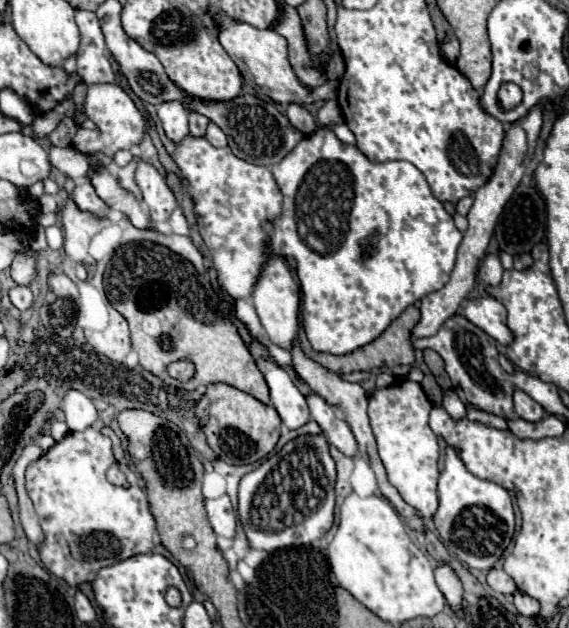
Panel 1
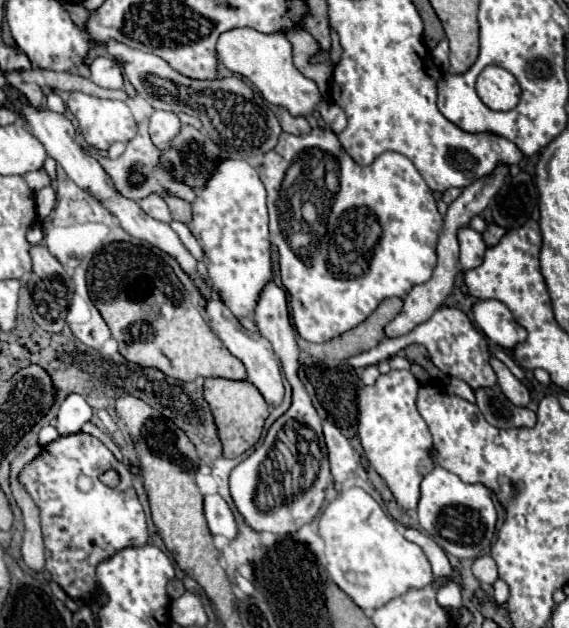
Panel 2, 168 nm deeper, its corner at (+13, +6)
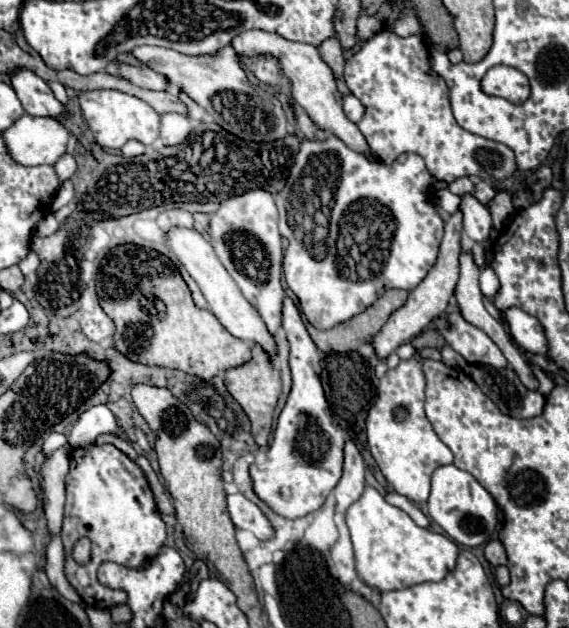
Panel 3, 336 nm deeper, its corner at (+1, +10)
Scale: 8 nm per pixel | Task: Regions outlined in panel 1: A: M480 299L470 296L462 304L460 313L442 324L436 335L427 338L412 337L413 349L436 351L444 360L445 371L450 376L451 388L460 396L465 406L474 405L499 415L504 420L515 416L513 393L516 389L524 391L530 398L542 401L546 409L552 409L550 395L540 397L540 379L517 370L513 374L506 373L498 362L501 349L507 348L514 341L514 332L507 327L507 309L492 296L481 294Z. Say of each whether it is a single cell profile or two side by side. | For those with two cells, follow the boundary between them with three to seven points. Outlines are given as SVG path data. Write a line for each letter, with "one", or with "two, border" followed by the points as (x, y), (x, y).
A: two, border (460, 313), (492, 337), (500, 347)

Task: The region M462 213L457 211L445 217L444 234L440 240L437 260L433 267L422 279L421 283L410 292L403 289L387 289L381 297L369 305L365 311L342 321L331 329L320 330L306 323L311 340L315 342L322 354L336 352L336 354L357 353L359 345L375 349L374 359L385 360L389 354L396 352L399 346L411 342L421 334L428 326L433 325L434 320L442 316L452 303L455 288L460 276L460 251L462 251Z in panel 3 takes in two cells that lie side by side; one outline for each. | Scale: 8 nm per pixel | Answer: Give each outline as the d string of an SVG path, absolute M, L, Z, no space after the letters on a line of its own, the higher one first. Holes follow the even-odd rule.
M457 211L445 217L444 234L440 240L437 260L433 267L422 279L421 283L408 292L407 301L399 309L393 310L389 320L370 339L369 347L375 349L374 359L385 360L389 354L396 352L399 346L411 342L421 334L428 326L433 325L434 320L442 316L452 303L455 288L460 276L460 251L462 251L462 213Z
M387 289L382 293L381 297L376 299L372 305L369 305L365 311L357 314L356 317L351 317L347 321L342 321L342 323L338 323L331 329L326 330L316 329L316 327L306 323L307 331L322 354L328 354L329 352L336 352L336 354L357 353L359 345L365 343L366 346L369 346L371 337L381 329L381 326L385 325L393 310L399 309L405 304L407 296L408 291L403 289Z

